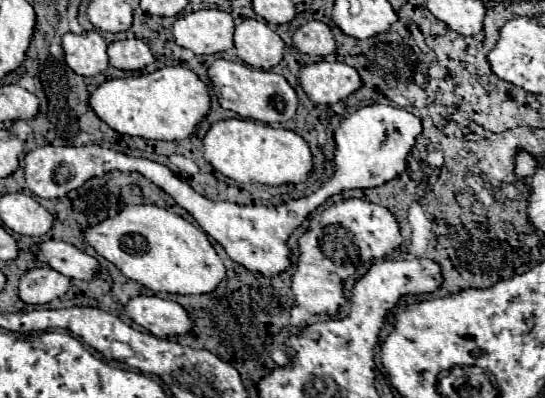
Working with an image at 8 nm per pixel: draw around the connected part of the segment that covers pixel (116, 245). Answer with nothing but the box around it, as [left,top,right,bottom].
[85,204,227,294]

